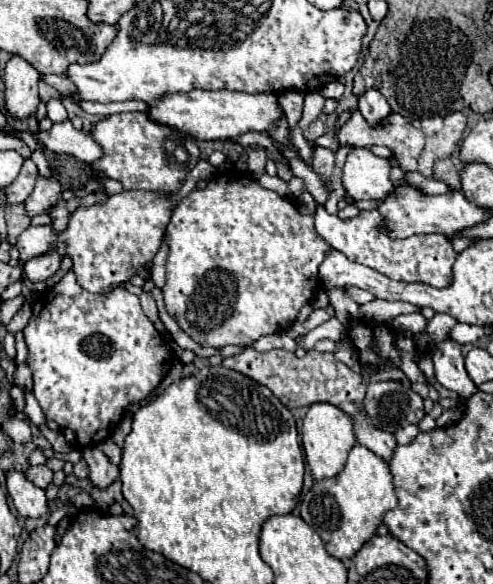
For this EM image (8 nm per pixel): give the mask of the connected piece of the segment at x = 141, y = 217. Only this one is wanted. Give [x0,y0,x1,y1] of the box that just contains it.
[17,191,177,295]

